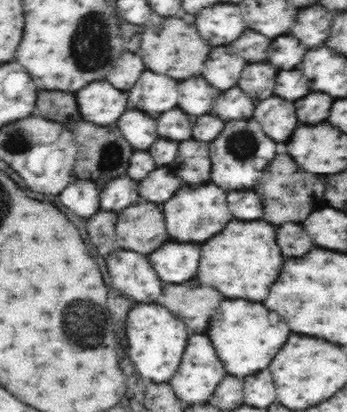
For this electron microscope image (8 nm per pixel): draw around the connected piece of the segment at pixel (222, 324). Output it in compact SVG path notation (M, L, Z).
M227 299L219 305L215 319L211 319L207 335L211 337L217 355L225 365L225 371L229 375L247 377L259 373L271 363L277 351L285 345L291 331L287 323L281 321L281 317L275 311L269 311L265 305L251 303L245 299Z

